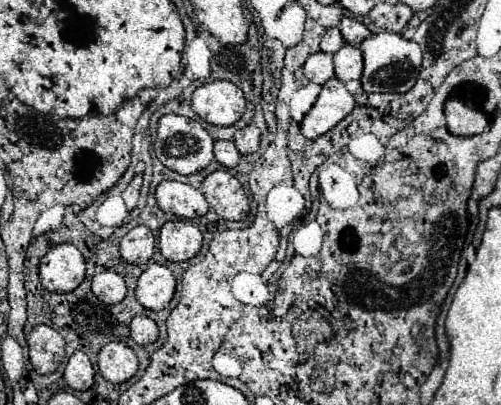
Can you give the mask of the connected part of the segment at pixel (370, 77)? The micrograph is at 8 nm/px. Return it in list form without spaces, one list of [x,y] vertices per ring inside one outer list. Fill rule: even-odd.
[[[380,31],[376,35],[370,35],[366,41],[362,41],[360,49],[364,53],[364,73],[360,77],[364,91],[368,93],[408,93],[416,85],[420,63],[422,63],[422,51],[414,41],[404,39],[398,33]]]

